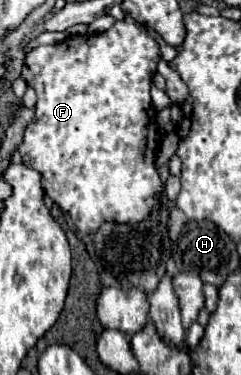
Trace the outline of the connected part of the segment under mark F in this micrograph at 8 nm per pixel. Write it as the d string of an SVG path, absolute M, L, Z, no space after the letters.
M126 16L126 20L116 22L110 30L102 32L102 34L92 34L92 36L70 36L60 44L52 44L52 46L38 46L34 50L30 50L24 58L24 68L22 68L22 80L32 86L36 90L38 96L38 104L36 104L36 120L26 128L24 132L24 142L20 146L20 156L22 162L34 170L40 172L42 176L42 186L44 192L70 216L72 224L76 226L78 232L82 234L94 234L100 224L106 222L122 222L122 224L134 224L140 222L144 218L150 216L152 208L156 206L156 194L160 194L164 190L160 176L156 172L154 166L154 152L156 152L156 110L152 110L152 100L150 100L150 74L152 70L156 70L156 62L158 62L158 54L160 48L158 44L146 34L146 28L140 26L132 16Z

